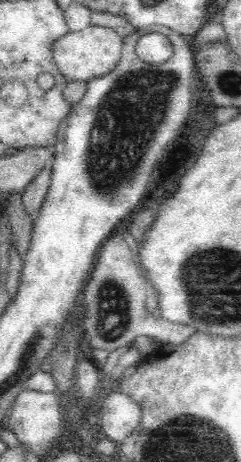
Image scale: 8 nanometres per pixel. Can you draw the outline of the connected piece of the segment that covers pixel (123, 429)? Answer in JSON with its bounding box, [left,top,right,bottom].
[98,389,141,444]

